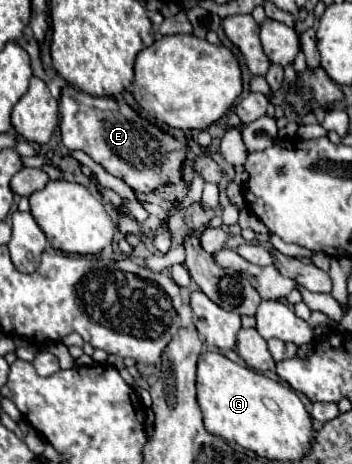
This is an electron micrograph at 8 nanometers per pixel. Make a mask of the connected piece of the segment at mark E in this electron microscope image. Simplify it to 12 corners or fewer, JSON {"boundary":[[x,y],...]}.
{"boundary":[[66,85],[64,145],[136,193],[182,179],[186,147],[114,97]]}

